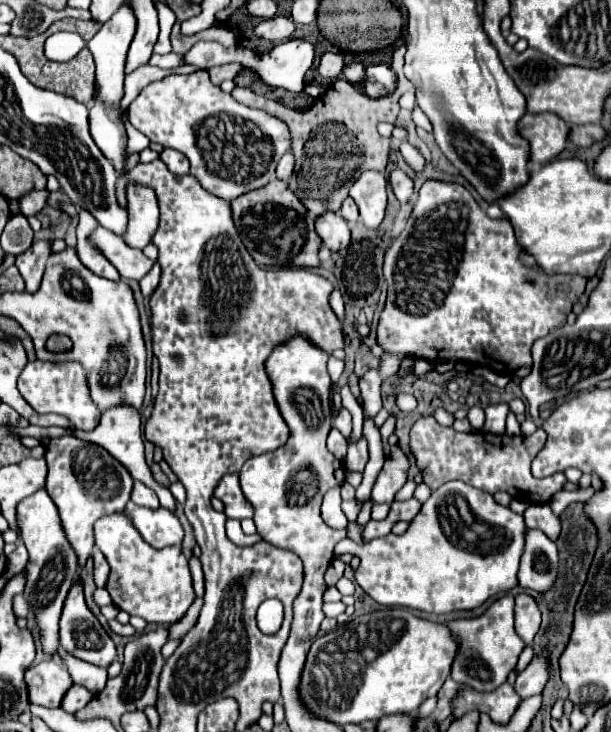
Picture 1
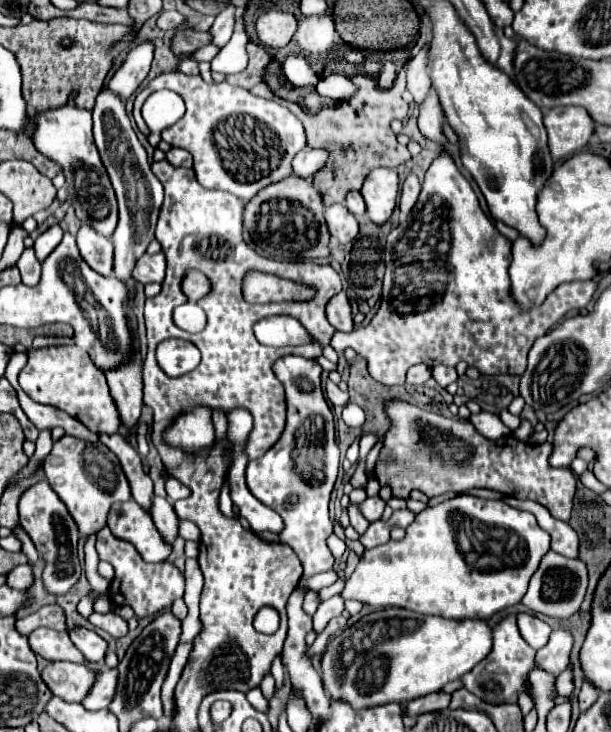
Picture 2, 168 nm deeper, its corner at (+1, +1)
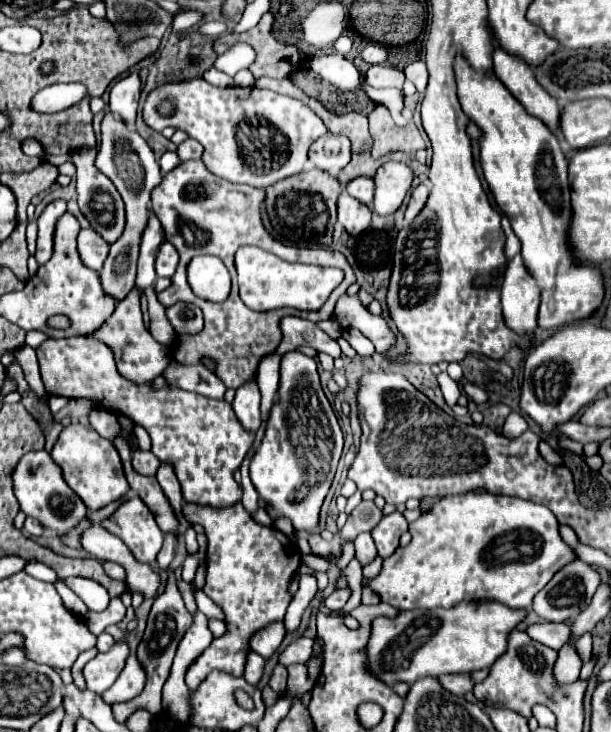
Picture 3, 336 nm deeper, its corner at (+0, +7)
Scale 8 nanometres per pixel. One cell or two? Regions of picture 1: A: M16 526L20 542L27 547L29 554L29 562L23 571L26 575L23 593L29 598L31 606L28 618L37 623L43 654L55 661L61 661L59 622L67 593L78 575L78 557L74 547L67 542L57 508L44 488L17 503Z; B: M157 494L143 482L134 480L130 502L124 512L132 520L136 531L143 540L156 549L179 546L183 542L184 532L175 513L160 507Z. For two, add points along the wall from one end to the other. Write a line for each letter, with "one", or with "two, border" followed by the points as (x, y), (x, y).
A: one
B: two, border (130, 500), (136, 506), (150, 507), (152, 509), (160, 507)

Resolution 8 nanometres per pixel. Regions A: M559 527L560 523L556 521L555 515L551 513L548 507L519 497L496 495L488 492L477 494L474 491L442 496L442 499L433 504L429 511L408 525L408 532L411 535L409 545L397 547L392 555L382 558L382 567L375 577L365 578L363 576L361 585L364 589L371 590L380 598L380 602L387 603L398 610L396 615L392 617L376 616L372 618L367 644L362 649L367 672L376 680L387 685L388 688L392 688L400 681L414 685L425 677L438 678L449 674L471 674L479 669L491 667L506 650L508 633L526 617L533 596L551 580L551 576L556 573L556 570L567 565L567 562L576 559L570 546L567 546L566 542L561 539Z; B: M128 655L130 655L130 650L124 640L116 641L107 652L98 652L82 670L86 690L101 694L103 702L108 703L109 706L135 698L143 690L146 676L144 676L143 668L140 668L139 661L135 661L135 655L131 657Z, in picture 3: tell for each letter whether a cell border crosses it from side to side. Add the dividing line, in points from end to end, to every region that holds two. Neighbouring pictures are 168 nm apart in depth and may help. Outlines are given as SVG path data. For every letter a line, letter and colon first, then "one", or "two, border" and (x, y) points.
A: two, border (398, 610), (450, 607), (463, 600), (490, 599), (526, 611)
B: two, border (127, 656), (116, 678), (100, 693)

